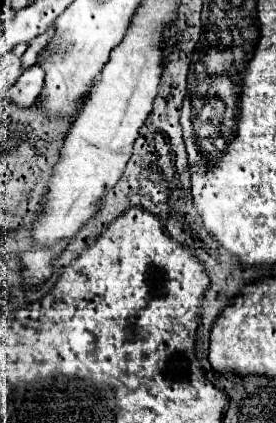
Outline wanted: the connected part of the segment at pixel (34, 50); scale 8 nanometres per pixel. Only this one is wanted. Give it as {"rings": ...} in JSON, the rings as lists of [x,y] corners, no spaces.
{"rings":[[[51,27],[43,35],[40,35],[31,41],[28,49],[21,57],[22,70],[26,70],[37,63],[38,56],[53,38],[55,30]]]}

